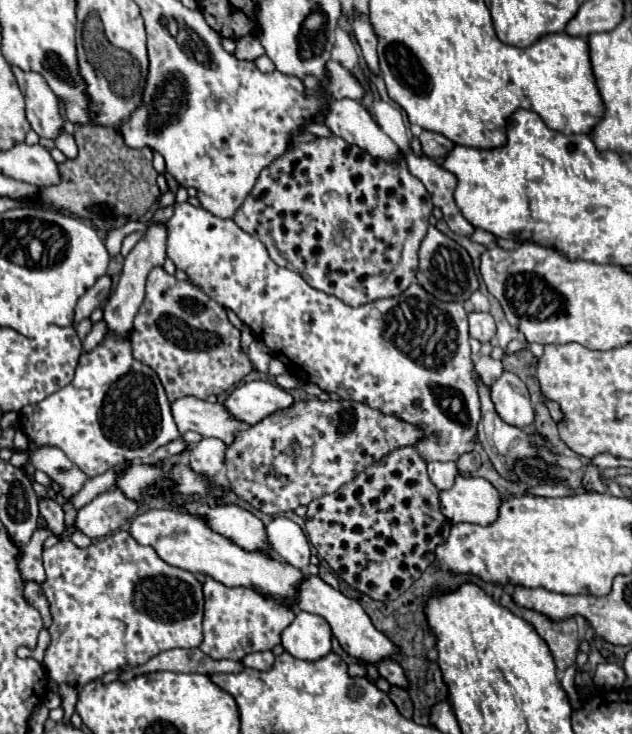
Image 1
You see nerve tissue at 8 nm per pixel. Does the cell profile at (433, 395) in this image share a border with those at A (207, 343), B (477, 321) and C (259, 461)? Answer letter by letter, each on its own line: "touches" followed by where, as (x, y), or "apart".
A: touches (208, 295)
B: touches (468, 324)
C: touches (387, 414)

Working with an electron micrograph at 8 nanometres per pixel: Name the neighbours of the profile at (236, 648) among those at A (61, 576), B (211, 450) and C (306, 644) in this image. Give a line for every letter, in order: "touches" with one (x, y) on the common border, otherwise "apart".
A: touches (203, 610)
B: apart
C: touches (287, 626)

